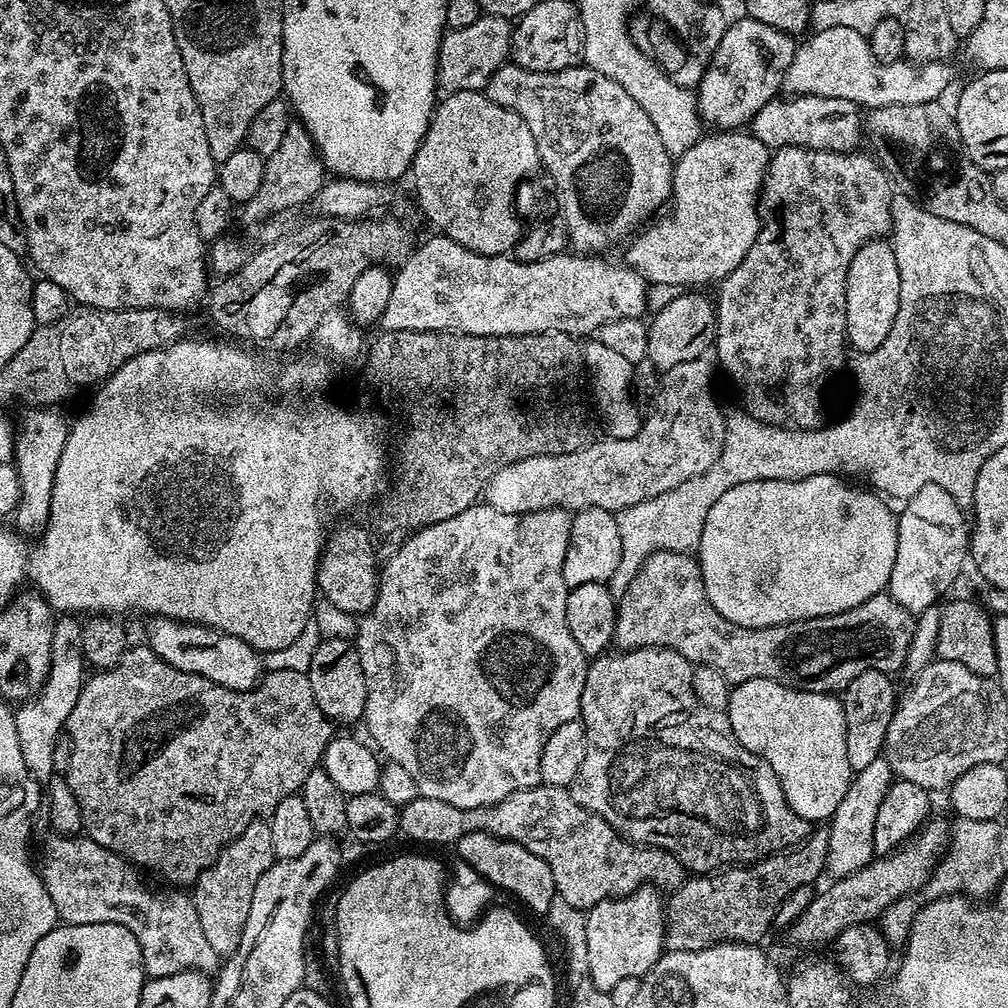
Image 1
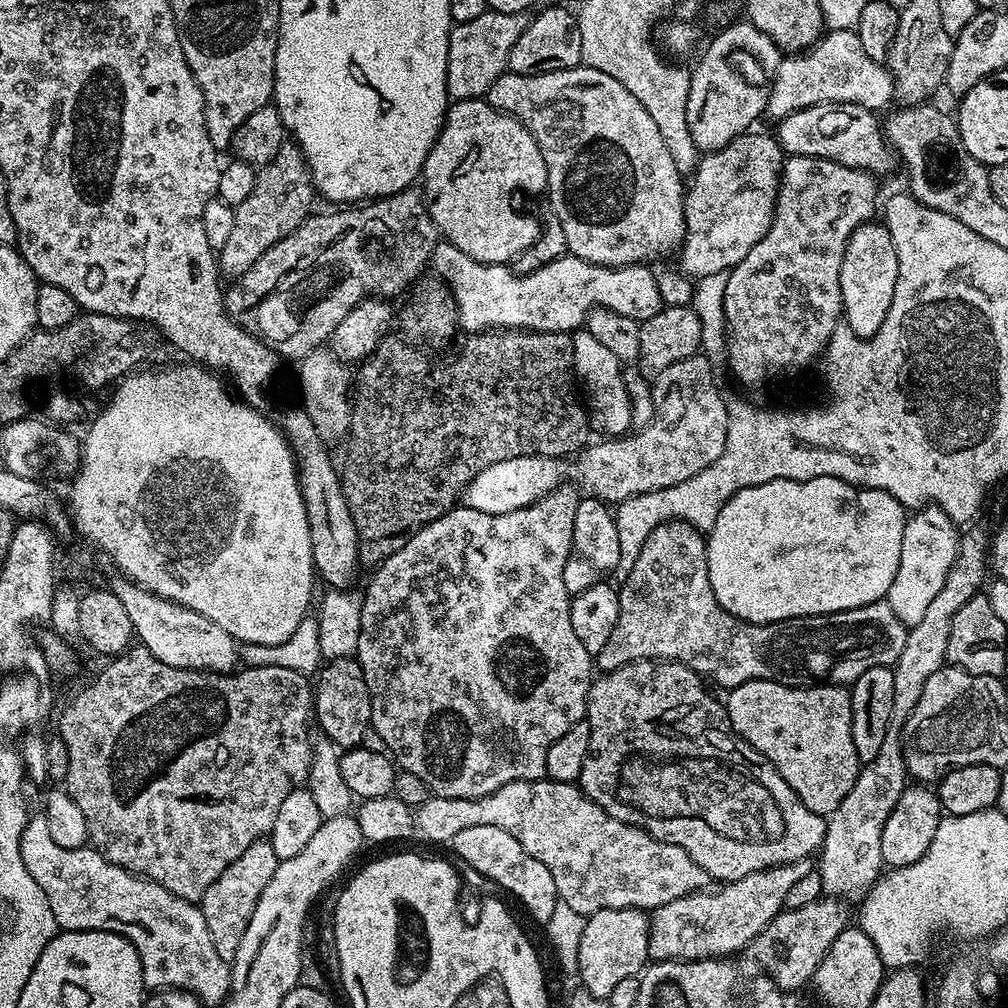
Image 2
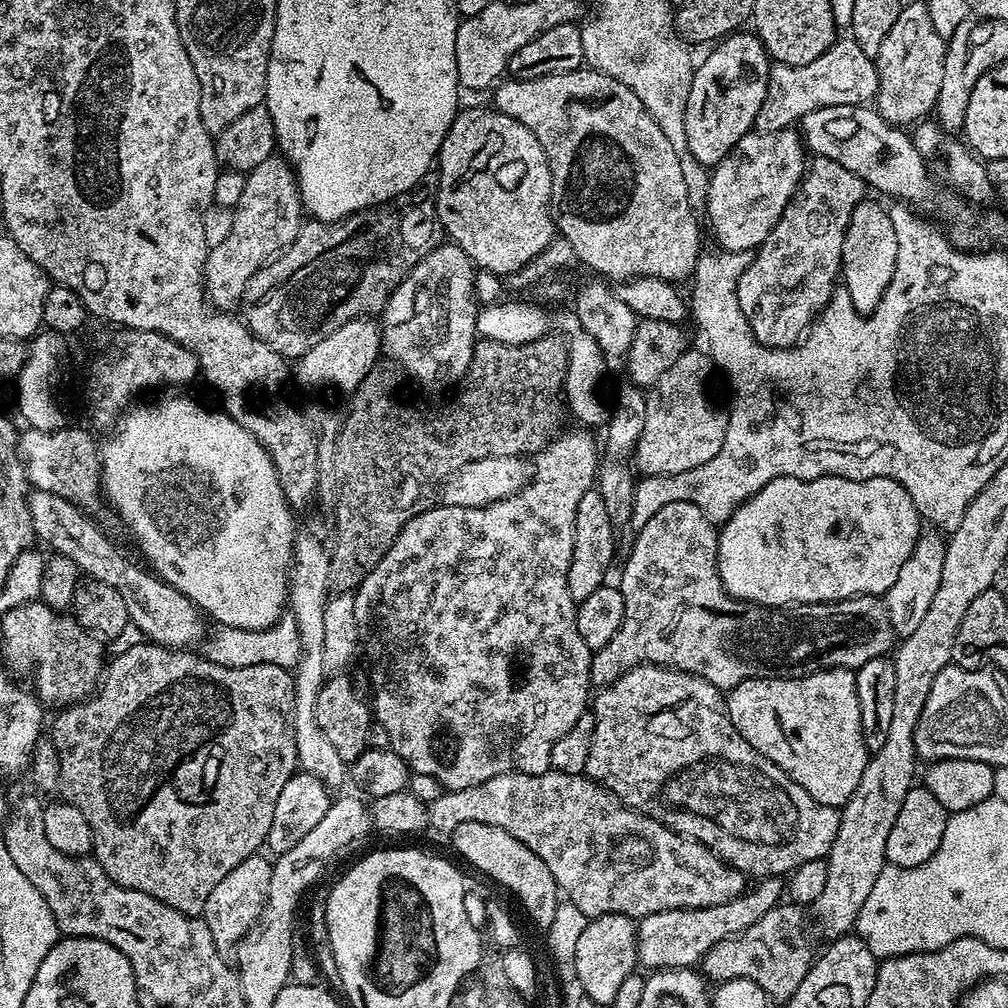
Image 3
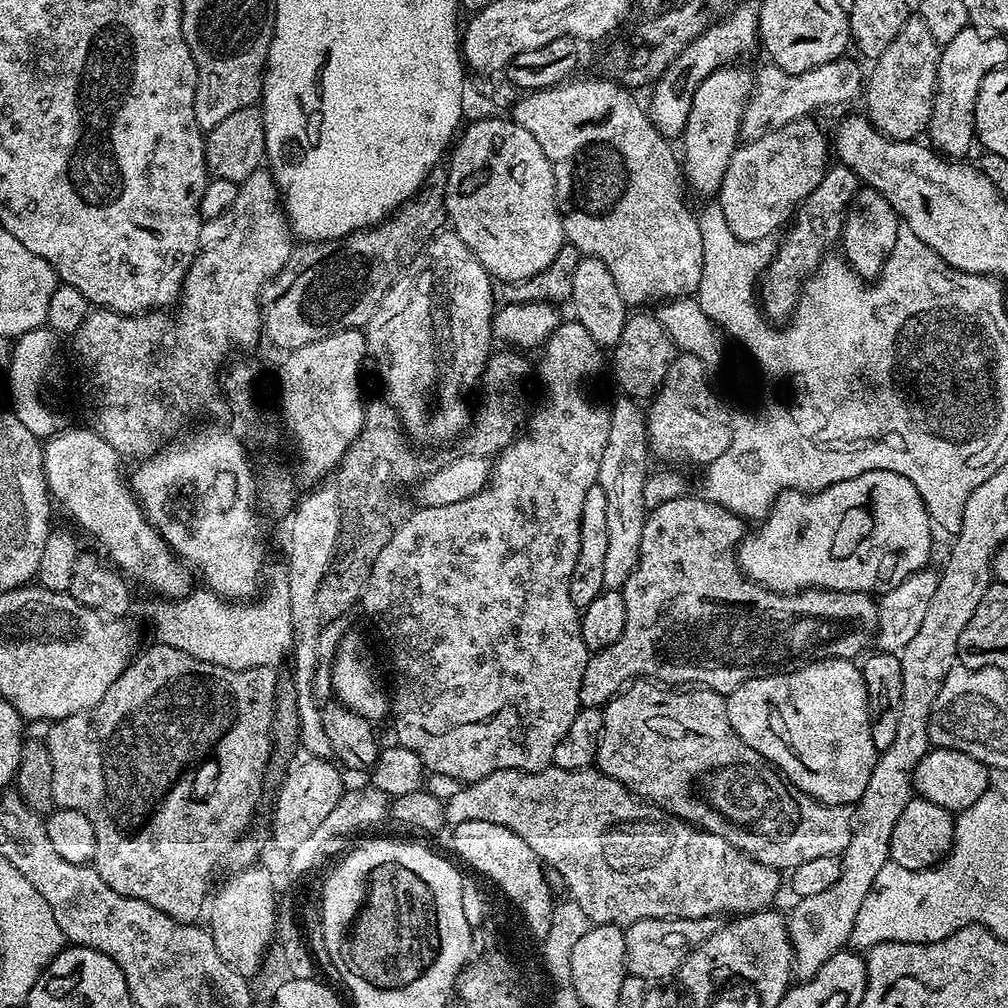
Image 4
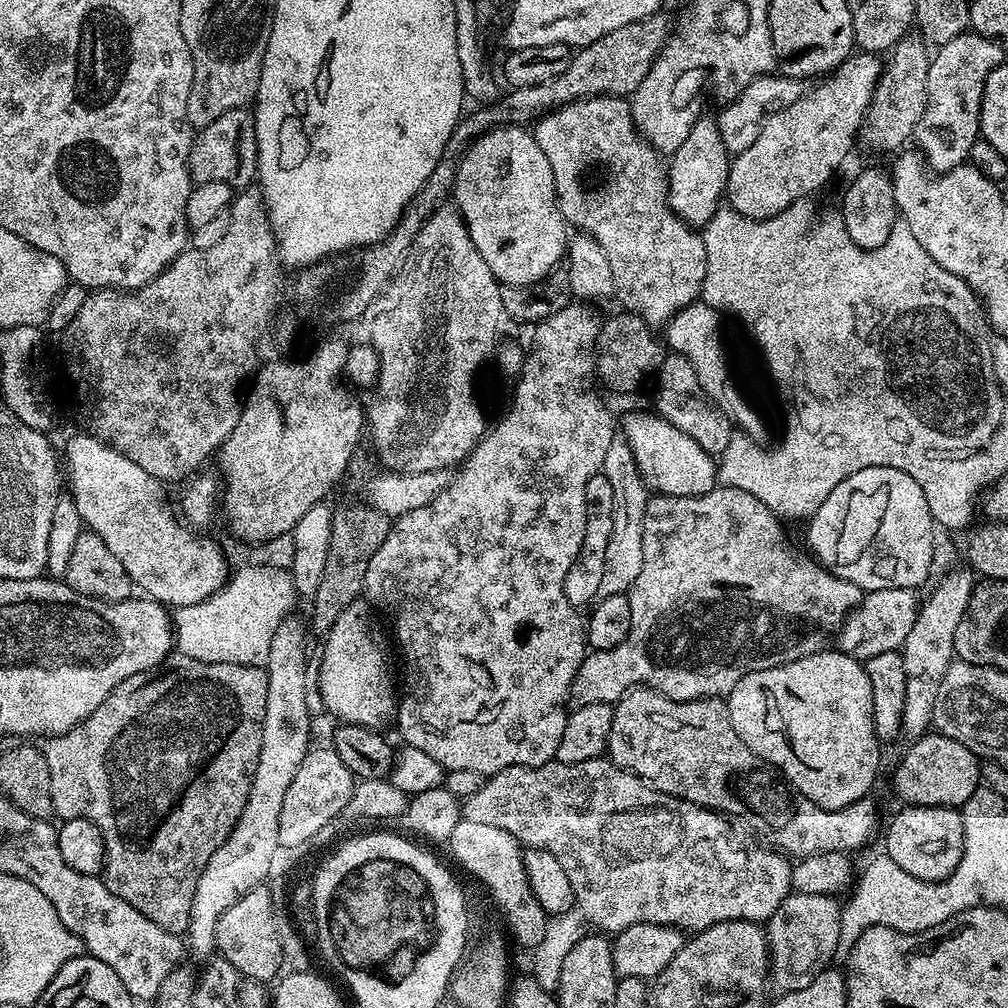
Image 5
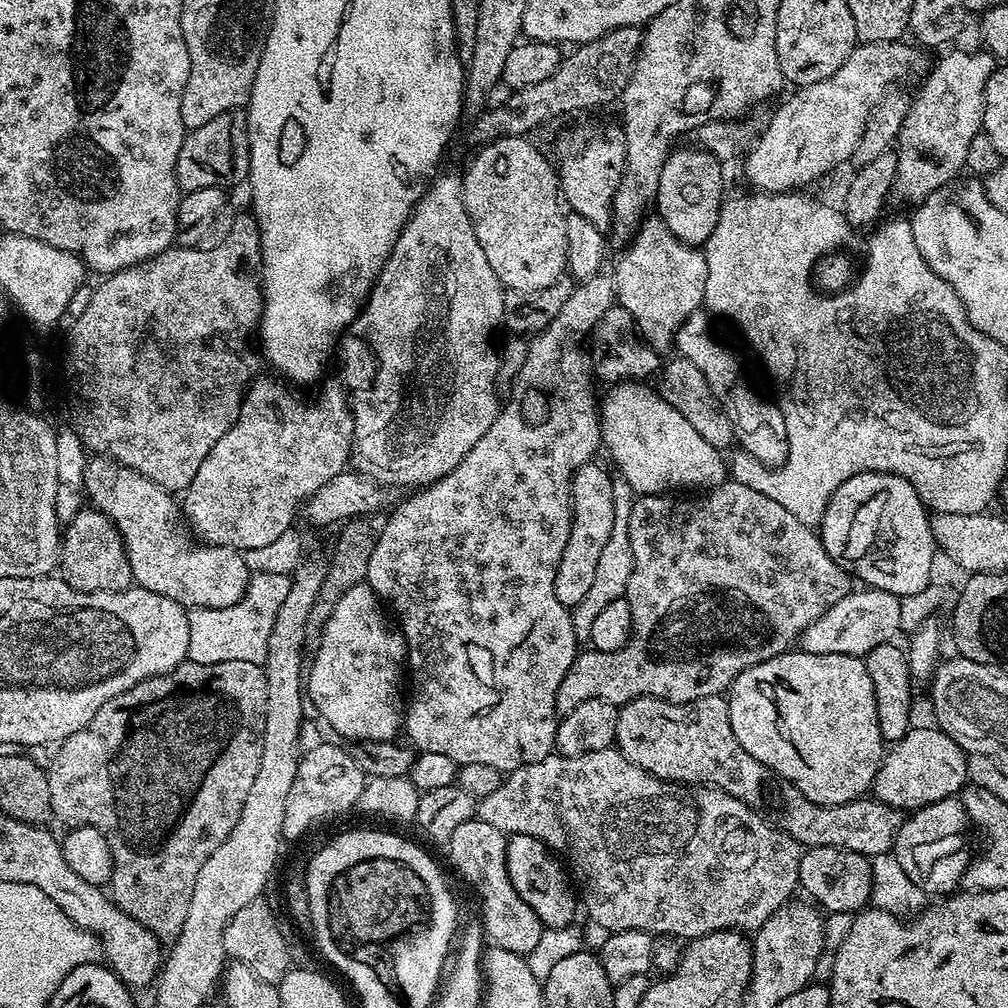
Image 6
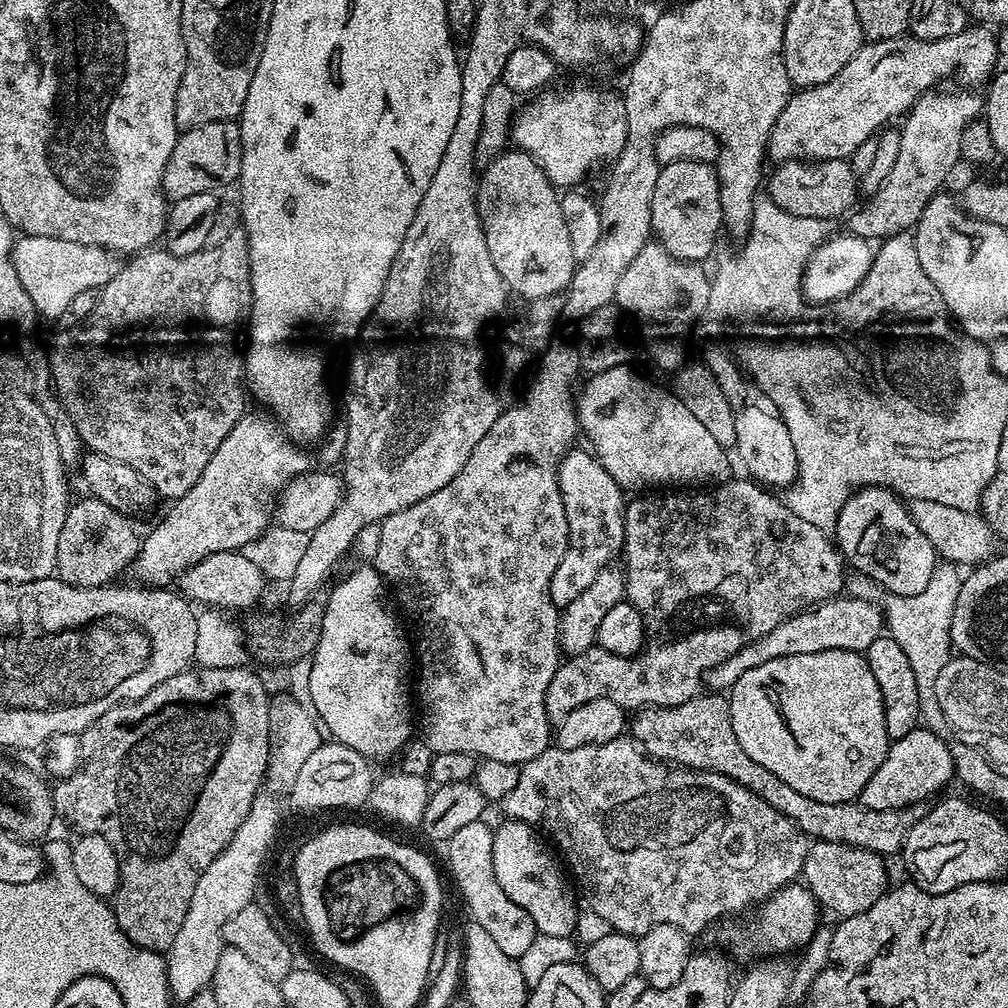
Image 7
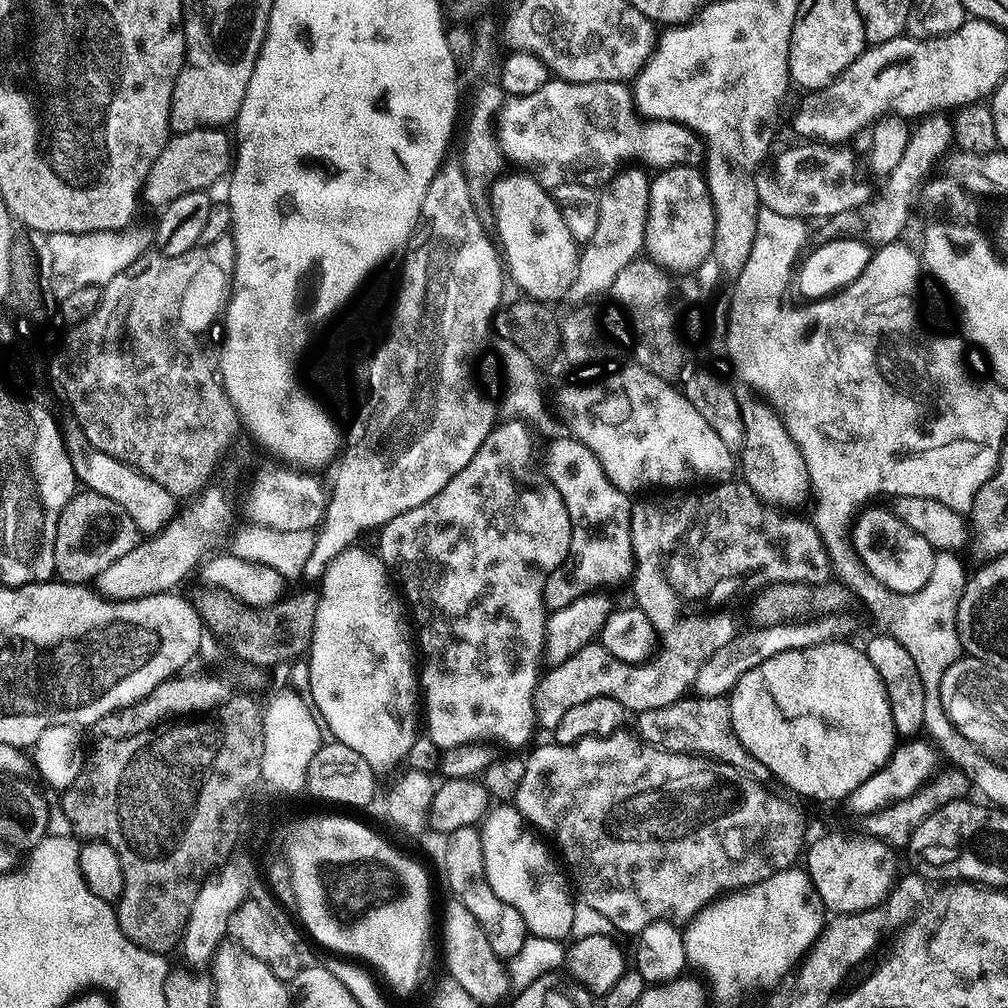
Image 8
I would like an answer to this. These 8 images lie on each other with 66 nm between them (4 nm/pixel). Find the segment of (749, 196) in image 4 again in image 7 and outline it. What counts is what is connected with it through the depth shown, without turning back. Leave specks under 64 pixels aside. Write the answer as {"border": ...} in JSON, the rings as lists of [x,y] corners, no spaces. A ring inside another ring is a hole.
{"border":[[[969,26],[958,34],[950,34],[950,38],[937,40],[920,40],[917,36],[905,34],[889,40],[873,40],[861,43],[860,48],[830,78],[830,82],[822,82],[813,88],[801,88],[793,91],[786,102],[782,114],[778,114],[772,137],[768,140],[767,159],[772,162],[783,162],[797,158],[819,158],[822,160],[840,160],[851,157],[862,142],[866,142],[873,134],[879,133],[891,116],[903,117],[917,104],[923,96],[929,95],[943,80],[960,75],[964,80],[973,80],[983,85],[991,81],[997,71],[996,59],[1001,59],[1000,45],[997,37],[987,32],[987,27]]]}

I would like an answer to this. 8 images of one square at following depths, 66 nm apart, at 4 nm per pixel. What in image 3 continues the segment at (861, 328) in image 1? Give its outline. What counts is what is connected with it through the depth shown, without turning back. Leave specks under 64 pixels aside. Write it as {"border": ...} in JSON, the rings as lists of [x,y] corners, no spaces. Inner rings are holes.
{"border":[[[865,198],[854,206],[842,242],[842,288],[844,284],[848,291],[846,299],[854,302],[856,311],[861,314],[871,314],[876,309],[882,294],[886,294],[886,286],[890,286],[890,278],[894,278],[894,266],[898,262],[898,234],[894,234],[894,222],[890,222],[888,208],[876,200]]]}

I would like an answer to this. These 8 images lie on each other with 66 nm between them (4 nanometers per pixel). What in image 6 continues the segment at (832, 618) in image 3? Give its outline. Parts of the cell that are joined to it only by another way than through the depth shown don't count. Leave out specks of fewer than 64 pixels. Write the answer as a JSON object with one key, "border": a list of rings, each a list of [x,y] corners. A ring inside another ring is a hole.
{"border":[[[725,479],[724,483],[716,488],[697,495],[700,496],[697,500],[675,500],[672,497],[675,495],[672,494],[637,495],[633,499],[628,529],[634,554],[634,566],[630,574],[628,592],[632,594],[634,592],[648,592],[650,599],[664,600],[664,604],[660,604],[656,608],[656,604],[652,600],[644,600],[641,604],[633,603],[632,636],[628,639],[627,644],[613,652],[587,650],[588,652],[581,651],[577,655],[570,670],[566,670],[566,678],[562,678],[562,686],[558,686],[556,710],[560,716],[570,714],[570,710],[576,709],[582,702],[590,702],[590,698],[602,698],[617,706],[629,704],[630,701],[637,700],[640,696],[654,696],[658,700],[669,700],[672,704],[685,704],[686,702],[694,702],[698,698],[727,693],[731,689],[734,678],[738,678],[738,674],[742,674],[742,670],[789,651],[799,641],[806,626],[810,626],[810,622],[822,618],[822,614],[826,614],[826,610],[830,610],[830,606],[834,606],[834,602],[838,602],[838,598],[846,598],[846,594],[853,591],[853,577],[845,568],[838,566],[834,562],[834,558],[830,558],[830,554],[826,554],[824,543],[820,540],[817,529],[813,525],[794,518],[794,514],[790,514],[790,510],[778,506],[778,502],[766,498],[766,494],[758,494],[758,490],[750,490],[748,484],[739,479],[736,480]],[[708,576],[712,580],[721,580],[724,585],[719,588],[718,585],[711,584],[708,581]],[[704,635],[712,636],[713,644],[700,648],[704,644]]]}

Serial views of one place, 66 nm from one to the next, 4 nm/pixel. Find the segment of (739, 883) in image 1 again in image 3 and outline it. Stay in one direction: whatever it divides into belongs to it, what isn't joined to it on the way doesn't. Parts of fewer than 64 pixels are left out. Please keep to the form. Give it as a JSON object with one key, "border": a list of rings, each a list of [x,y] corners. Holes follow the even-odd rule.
{"border":[[[760,878],[740,896],[730,902],[722,902],[718,906],[705,908],[679,908],[678,910],[662,910],[658,914],[639,917],[636,925],[636,958],[648,970],[661,968],[692,968],[703,961],[711,948],[718,942],[729,940],[742,930],[754,926],[762,914],[781,903],[786,892],[786,884],[780,878]]]}

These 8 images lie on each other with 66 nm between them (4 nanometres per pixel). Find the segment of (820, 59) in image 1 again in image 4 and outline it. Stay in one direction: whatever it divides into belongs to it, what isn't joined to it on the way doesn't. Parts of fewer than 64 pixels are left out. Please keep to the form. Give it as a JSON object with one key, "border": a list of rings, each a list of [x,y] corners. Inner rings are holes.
{"border":[[[849,58],[831,60],[822,66],[814,66],[814,70],[806,70],[802,74],[786,74],[774,63],[765,63],[765,68],[755,69],[752,97],[744,108],[744,117],[740,123],[740,139],[747,142],[762,138],[762,134],[770,134],[782,126],[786,126],[795,120],[802,120],[813,115],[815,108],[832,108],[835,104],[844,104],[861,95],[862,85],[865,83],[865,73],[860,73],[860,68]]]}

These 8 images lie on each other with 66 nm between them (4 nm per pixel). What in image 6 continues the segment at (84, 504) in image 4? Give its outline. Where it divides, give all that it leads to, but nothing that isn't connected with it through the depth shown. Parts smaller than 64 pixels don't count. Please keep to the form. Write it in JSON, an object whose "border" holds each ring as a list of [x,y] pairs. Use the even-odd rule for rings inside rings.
{"border":[[[92,458],[87,461],[85,493],[91,507],[98,509],[102,515],[108,516],[119,530],[130,562],[132,579],[139,587],[150,590],[154,594],[162,594],[178,602],[185,610],[228,607],[242,599],[250,577],[248,567],[244,565],[243,551],[217,544],[193,543],[182,523],[181,509],[177,501],[176,504],[172,501],[175,500],[173,493],[167,492],[150,478],[107,458]]]}

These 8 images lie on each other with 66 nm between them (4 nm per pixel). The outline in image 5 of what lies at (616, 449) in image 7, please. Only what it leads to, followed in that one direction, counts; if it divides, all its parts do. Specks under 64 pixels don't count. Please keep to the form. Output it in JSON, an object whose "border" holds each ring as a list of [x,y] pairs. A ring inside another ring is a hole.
{"border":[[[655,411],[632,412],[624,420],[623,439],[644,485],[662,496],[704,496],[718,484],[713,453],[698,446],[688,434],[666,422]]]}

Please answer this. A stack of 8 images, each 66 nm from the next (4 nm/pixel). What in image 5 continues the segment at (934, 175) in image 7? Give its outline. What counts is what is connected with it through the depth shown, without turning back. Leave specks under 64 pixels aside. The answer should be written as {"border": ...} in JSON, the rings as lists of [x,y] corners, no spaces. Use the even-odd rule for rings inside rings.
{"border":[[[971,30],[963,32],[958,38],[939,45],[928,61],[928,101],[920,119],[920,125],[914,133],[914,144],[925,161],[930,162],[931,171],[949,172],[968,160],[970,150],[980,134],[980,107],[984,83],[991,72],[1000,64],[1005,63],[1006,54],[995,40],[979,36]]]}

